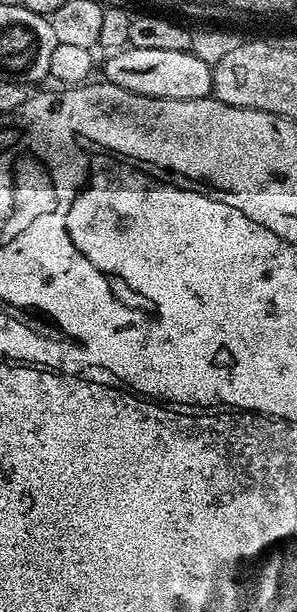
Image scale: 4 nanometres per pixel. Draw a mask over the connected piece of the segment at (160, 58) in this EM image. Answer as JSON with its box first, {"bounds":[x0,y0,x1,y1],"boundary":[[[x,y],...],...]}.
{"bounds":[104,47,213,100],"boundary":[[[123,47],[110,51],[105,60],[104,79],[131,94],[168,100],[194,100],[209,96],[213,90],[213,70],[192,50],[143,50]]]}

